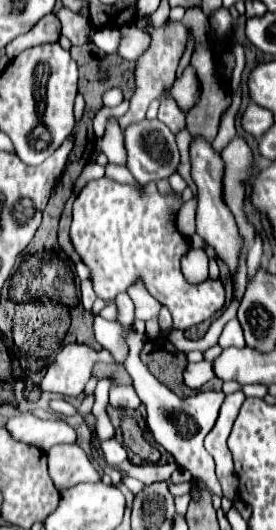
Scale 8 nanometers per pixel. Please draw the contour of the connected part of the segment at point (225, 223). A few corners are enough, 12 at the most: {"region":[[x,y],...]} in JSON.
{"region":[[191,139],[197,233],[235,273],[241,237],[221,199],[221,155]]}

